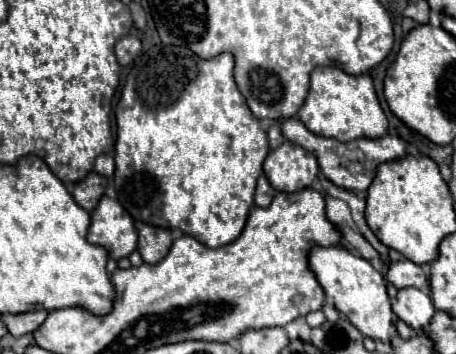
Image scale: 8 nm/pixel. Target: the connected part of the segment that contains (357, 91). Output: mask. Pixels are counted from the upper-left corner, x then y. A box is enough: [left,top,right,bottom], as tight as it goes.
[298,66,388,142]

